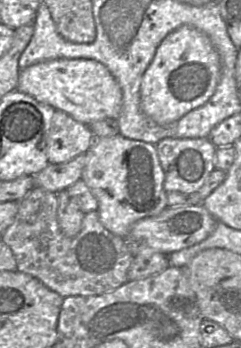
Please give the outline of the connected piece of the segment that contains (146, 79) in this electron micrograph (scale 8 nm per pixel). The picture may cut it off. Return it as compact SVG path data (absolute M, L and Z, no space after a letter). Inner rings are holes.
M183 25L163 39L143 74L140 86L141 110L159 125L177 122L211 98L220 74L219 54L210 39L198 29Z

